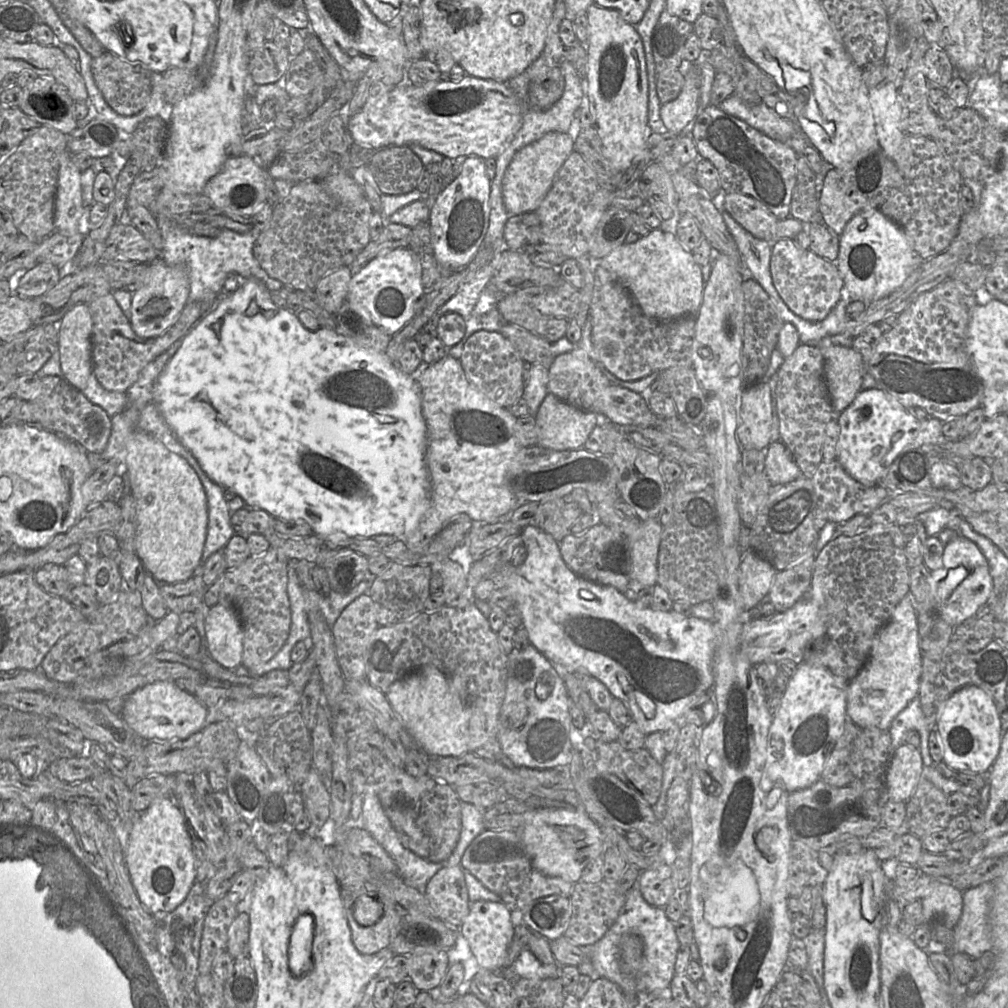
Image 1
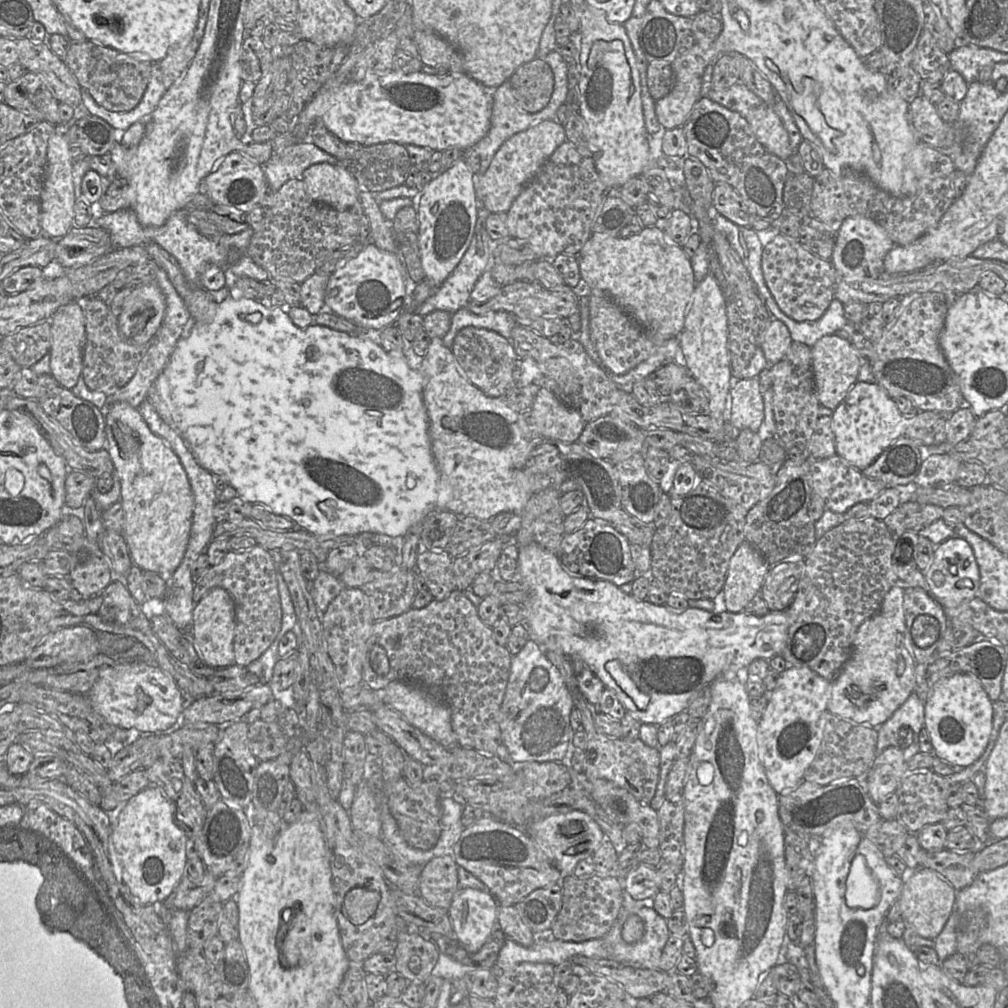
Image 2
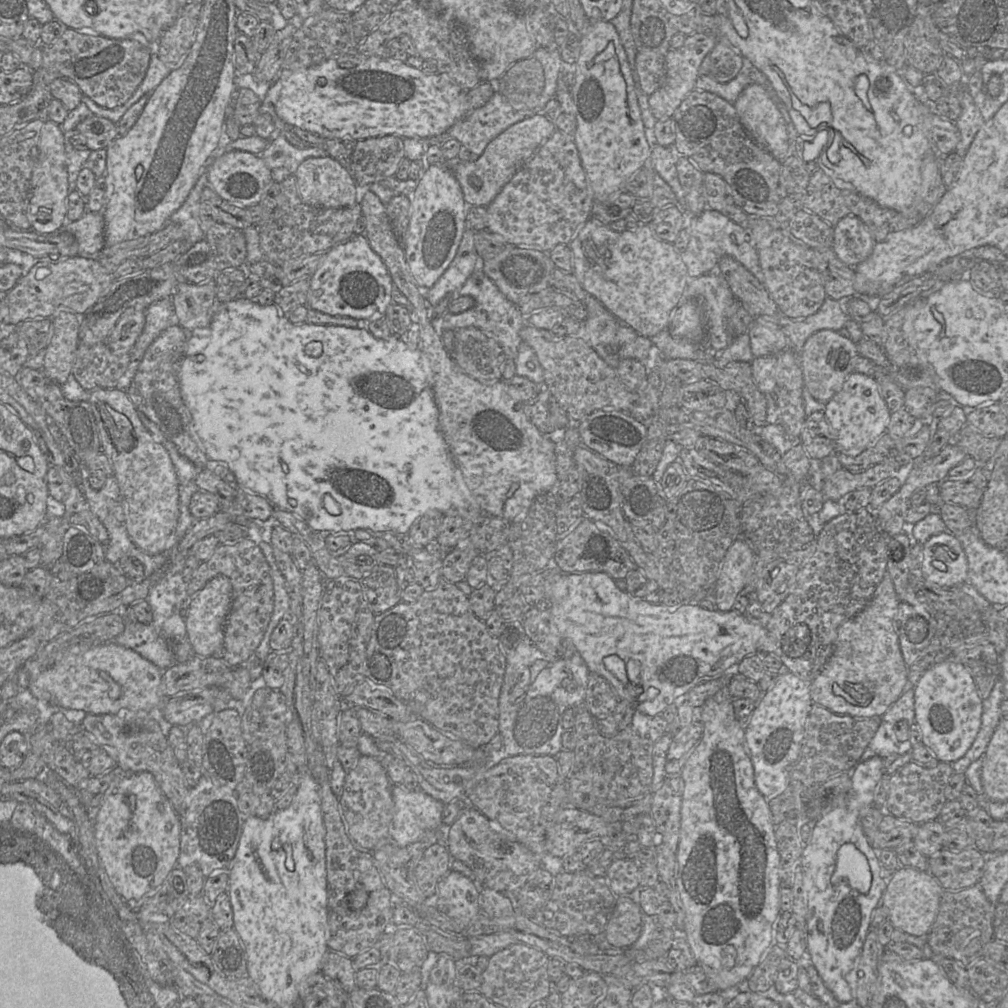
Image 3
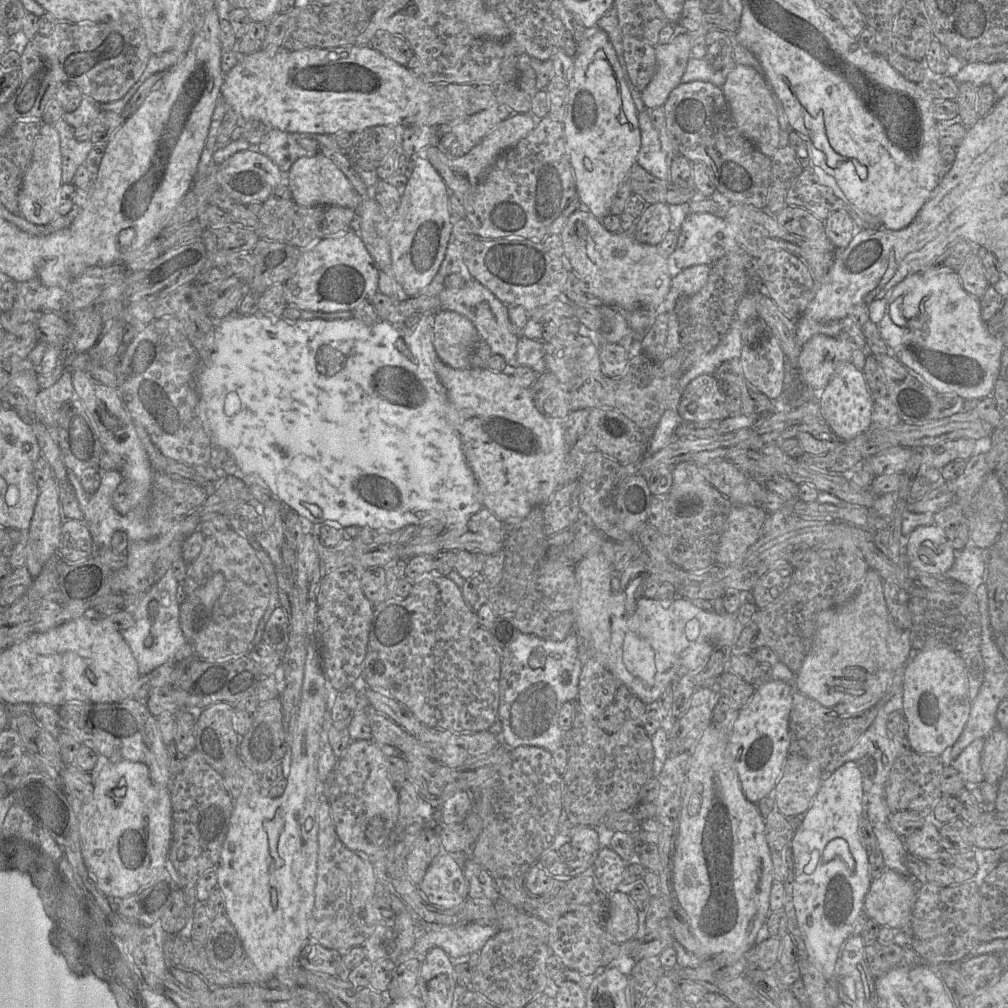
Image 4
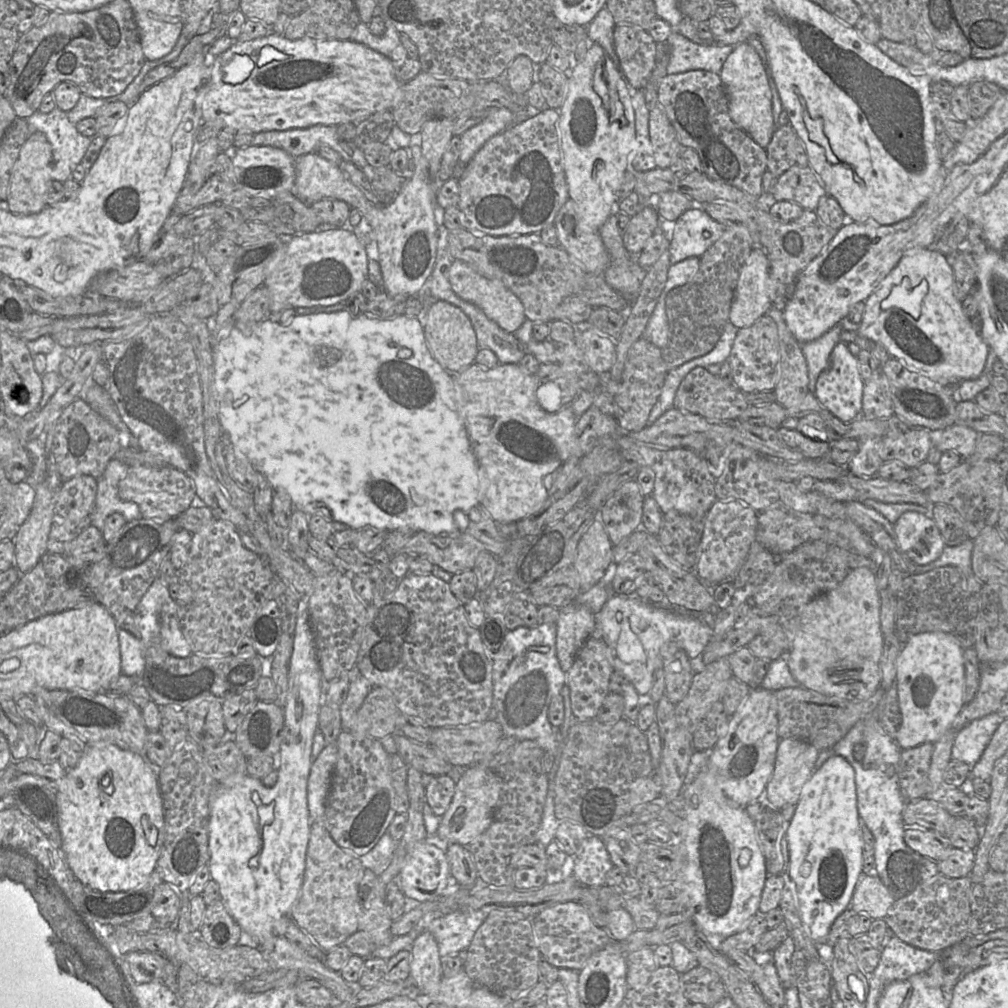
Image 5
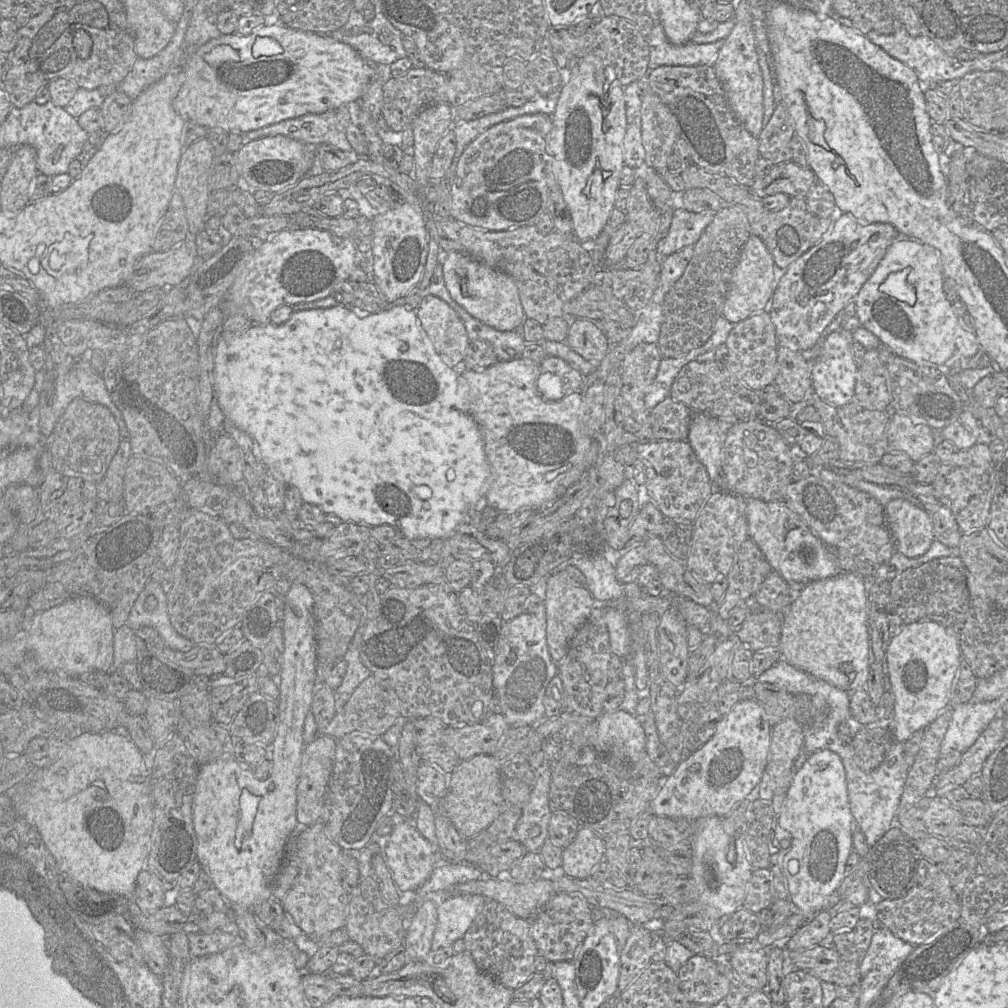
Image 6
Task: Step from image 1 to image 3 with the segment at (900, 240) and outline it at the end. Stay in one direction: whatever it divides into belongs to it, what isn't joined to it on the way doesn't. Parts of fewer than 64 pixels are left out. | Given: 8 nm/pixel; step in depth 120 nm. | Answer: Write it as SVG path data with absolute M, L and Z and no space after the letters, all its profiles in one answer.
M854 215L844 216L833 227L832 250L845 265L855 268L866 260L876 243L867 226Z

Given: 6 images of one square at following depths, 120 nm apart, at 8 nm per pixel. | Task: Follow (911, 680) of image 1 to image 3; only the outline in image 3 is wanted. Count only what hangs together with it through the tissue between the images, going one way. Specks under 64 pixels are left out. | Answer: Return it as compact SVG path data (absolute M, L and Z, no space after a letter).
M886 572L868 605L856 616L839 626L832 655L821 672L810 681L813 703L836 714L849 715L854 718L869 718L881 717L901 696L907 683L909 667L903 660L895 630L895 616L899 603L894 585Z

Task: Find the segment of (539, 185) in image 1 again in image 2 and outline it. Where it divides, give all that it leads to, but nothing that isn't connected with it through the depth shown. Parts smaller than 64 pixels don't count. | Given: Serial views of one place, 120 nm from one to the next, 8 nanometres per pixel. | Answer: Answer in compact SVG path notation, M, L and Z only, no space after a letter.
M551 120L543 121L507 139L496 152L487 170L482 174L474 174L478 209L483 206L490 213L506 213L524 187L565 140L563 126Z

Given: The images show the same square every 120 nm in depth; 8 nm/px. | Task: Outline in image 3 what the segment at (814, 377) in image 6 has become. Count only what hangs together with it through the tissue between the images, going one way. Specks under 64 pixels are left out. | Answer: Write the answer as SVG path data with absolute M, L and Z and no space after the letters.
M856 371L848 376L841 390L825 403L823 413L836 434L837 450L848 455L857 455L876 443L886 433L891 415L877 381Z

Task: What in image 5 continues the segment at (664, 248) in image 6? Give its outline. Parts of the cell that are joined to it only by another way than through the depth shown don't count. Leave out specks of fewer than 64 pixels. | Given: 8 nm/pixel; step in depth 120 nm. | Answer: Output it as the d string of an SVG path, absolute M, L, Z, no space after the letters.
M690 208L674 223L668 251L670 263L689 257L700 258L723 234L725 225L711 218L703 209Z

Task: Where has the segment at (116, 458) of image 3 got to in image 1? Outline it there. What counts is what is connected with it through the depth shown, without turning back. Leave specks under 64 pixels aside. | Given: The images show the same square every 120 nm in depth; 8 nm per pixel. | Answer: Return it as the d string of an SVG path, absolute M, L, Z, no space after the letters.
M136 429L126 443L126 465L136 508L135 554L158 583L191 578L202 565L208 507L203 485L187 461Z

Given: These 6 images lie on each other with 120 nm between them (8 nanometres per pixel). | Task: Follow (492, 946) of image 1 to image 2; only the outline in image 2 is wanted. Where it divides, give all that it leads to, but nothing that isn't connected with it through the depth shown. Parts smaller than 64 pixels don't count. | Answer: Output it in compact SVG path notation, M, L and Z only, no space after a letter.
M459 888L448 909L453 931L469 953L479 951L497 927L499 904L486 893L473 888Z

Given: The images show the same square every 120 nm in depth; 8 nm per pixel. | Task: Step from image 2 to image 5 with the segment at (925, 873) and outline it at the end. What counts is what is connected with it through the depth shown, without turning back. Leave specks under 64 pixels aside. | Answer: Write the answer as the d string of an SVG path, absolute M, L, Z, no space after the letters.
M862 875L849 909L855 913L864 913L872 919L884 919L895 899L877 875Z

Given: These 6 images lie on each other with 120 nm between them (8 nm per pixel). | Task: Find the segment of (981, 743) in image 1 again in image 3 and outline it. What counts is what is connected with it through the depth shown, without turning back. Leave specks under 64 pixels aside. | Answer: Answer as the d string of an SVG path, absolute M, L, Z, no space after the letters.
M946 658L922 673L914 687L915 723L922 733L922 744L939 762L953 763L971 747L981 726L982 703L972 675L961 663Z

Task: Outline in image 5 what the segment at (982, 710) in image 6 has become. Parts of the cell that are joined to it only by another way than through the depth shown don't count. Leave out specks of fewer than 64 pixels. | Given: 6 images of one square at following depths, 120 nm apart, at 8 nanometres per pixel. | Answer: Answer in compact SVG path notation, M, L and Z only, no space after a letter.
M997 712L965 725L954 738L951 759L962 761L972 767L980 759L1002 720Z

